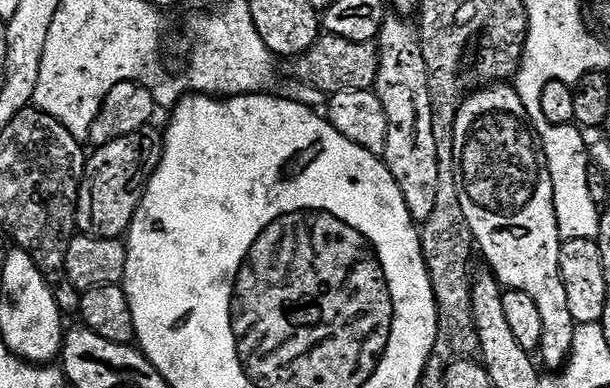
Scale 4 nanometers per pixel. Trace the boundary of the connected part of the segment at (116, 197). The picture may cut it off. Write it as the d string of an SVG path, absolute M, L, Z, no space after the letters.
M149 126L138 130L134 134L126 134L126 138L114 138L114 142L106 142L95 149L96 153L87 157L84 166L84 177L80 182L80 197L76 203L76 227L85 236L94 239L119 240L127 233L132 225L134 214L142 202L148 189L148 183L164 157L165 133Z

